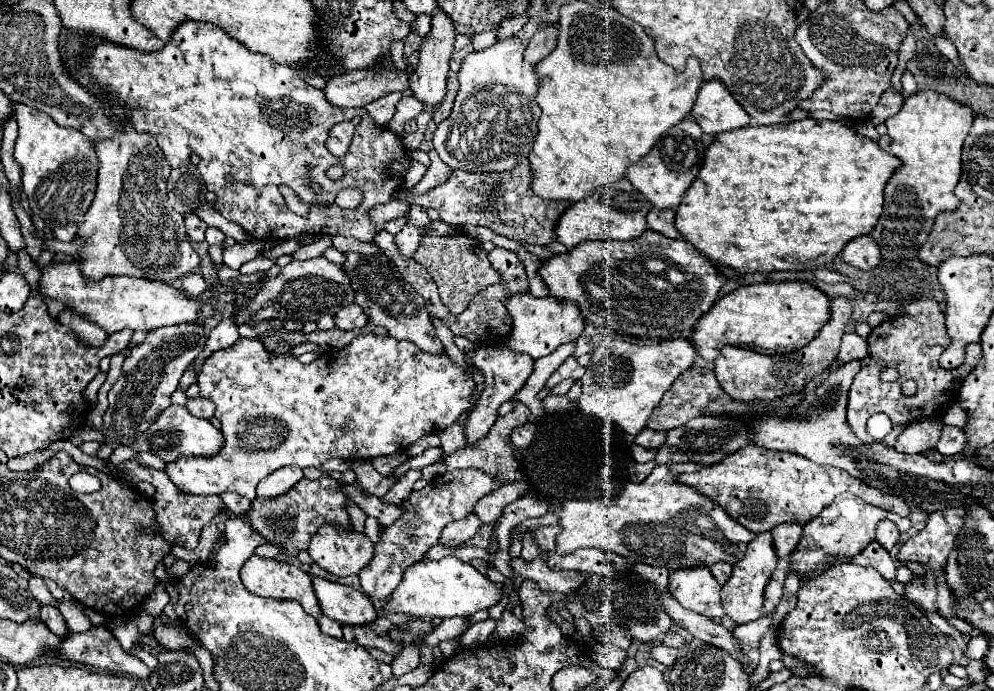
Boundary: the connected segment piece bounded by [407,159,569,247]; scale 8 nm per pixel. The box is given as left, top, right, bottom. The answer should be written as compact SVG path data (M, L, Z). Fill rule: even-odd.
M519 159L519 165L515 165L509 171L495 171L495 173L469 173L469 171L461 171L455 169L449 179L433 189L429 189L423 195L415 195L411 189L407 189L407 197L411 201L411 205L419 205L423 209L435 209L441 215L441 221L447 225L481 225L481 227L489 227L491 231L495 231L497 235L515 239L519 243L533 243L533 245L541 245L547 247L553 241L557 241L555 235L555 227L559 217L563 215L563 211L569 207L567 201L547 201L541 199L539 195L533 193L531 189L531 169L529 169L529 161L527 159Z

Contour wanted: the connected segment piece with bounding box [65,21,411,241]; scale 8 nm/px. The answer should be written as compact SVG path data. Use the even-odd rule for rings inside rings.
M185 21L181 23L171 41L165 43L163 51L157 53L139 53L129 47L121 47L109 41L97 41L93 45L93 55L85 59L81 67L75 67L75 61L67 61L67 71L89 91L95 91L99 85L107 85L113 93L121 95L121 99L131 105L131 121L139 133L151 133L165 159L171 167L179 165L195 165L203 177L203 183L209 191L217 195L213 207L227 219L245 229L255 239L261 241L283 241L295 239L299 235L343 235L353 237L357 241L373 241L377 229L369 219L369 209L387 203L393 195L403 187L405 173L411 167L409 151L403 147L401 137L389 131L383 125L377 125L369 113L359 109L339 109L331 105L321 89L307 85L293 69L273 61L267 55L251 53L223 29L211 23ZM359 117L359 125L355 127L353 141L349 151L343 157L335 157L327 151L325 141L335 123L349 121ZM341 163L347 171L339 181L327 179L327 167ZM311 183L317 183L323 191L317 195L311 191ZM279 187L291 187L307 205L307 217L295 215L287 209L285 199ZM345 187L359 187L365 193L365 201L357 209L341 209L335 205L335 197Z

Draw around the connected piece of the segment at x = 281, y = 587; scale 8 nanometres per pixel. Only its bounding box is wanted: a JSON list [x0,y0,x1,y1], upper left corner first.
[241,555,323,619]

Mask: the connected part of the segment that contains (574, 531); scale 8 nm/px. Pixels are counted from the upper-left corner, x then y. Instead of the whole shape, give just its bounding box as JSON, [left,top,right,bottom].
[557,465,751,569]

